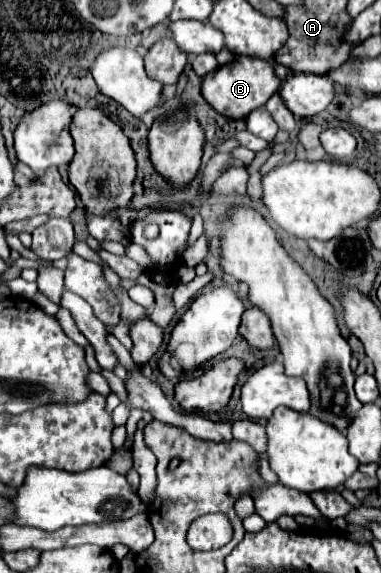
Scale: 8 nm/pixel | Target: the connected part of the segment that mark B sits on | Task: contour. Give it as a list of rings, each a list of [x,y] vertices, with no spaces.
[[[241,55],[235,57],[229,65],[221,65],[219,69],[215,69],[215,73],[209,73],[203,79],[201,93],[207,99],[207,103],[221,115],[231,119],[243,119],[253,109],[265,105],[279,91],[279,87],[281,87],[281,79],[277,77],[275,67],[269,59]]]

